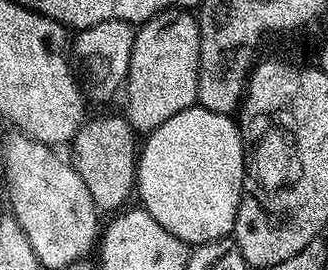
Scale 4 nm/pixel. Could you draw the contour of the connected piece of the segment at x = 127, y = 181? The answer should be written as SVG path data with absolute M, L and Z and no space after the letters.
M119 115L119 117L99 117L96 121L88 120L73 138L73 145L75 144L74 167L80 173L81 179L85 181L85 186L89 189L93 203L99 211L105 211L105 209L122 210L128 204L126 201L136 192L137 141L135 145L135 137L137 138L136 130L131 128L126 116Z

